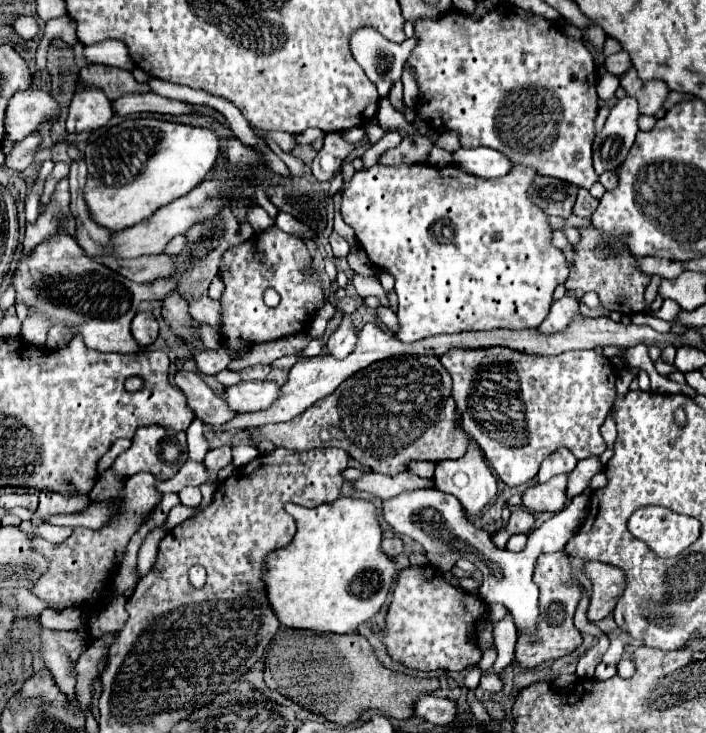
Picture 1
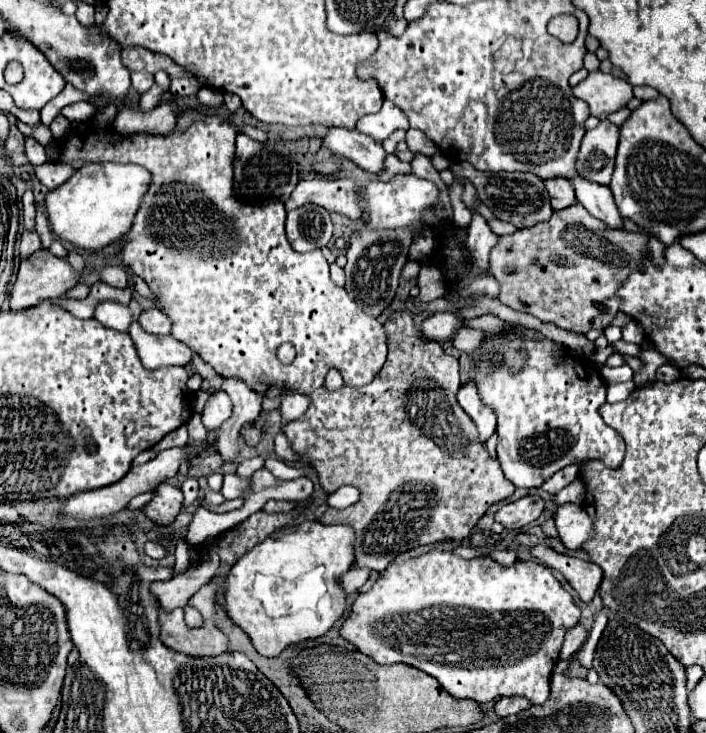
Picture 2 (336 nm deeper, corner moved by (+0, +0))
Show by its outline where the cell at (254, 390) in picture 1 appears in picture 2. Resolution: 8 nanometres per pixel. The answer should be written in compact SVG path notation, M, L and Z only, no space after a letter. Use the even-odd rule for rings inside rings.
M215 392L209 396L209 400L205 402L205 408L201 412L201 420L203 420L203 426L207 430L215 430L219 428L229 416L231 416L231 398L225 394L225 392Z

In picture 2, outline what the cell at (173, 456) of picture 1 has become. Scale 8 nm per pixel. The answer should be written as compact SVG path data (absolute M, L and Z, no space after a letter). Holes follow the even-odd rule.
M161 484L155 498L145 506L145 514L157 526L169 526L179 516L183 504L183 492L177 486Z

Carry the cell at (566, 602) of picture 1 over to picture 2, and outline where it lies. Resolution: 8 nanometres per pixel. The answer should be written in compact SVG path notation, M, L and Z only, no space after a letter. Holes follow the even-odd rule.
M433 550L433 552L421 554L417 558L411 558L403 564L391 564L385 572L381 572L379 580L373 584L373 588L355 598L355 602L351 606L351 614L341 624L339 634L347 642L355 644L361 654L371 656L377 664L397 664L397 662L401 662L401 664L409 664L417 670L423 670L423 672L431 674L455 698L469 698L469 700L475 700L479 704L485 704L485 702L491 702L495 698L517 694L517 696L529 698L535 706L539 706L549 698L549 680L553 676L553 666L559 660L559 650L561 650L561 644L563 644L563 636L575 624L579 624L579 608L573 604L571 594L557 582L557 578L553 576L553 572L547 566L543 566L539 562L531 562L531 560L527 560L527 562L517 560L513 566L501 566L493 558L467 560L467 558L461 558L453 552Z

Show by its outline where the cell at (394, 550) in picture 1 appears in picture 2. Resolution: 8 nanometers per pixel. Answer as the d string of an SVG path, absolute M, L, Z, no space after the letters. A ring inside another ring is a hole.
M351 568L343 574L343 578L339 578L339 586L345 590L347 596L355 596L357 590L365 584L365 580L369 578L371 570L359 570L359 568Z

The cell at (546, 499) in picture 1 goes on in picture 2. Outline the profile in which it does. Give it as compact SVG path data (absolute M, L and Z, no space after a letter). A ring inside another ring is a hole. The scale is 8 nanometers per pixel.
M531 494L517 502L501 506L501 510L495 514L495 522L503 524L507 530L519 530L531 524L533 520L537 520L543 508L545 508L545 502L537 494Z

